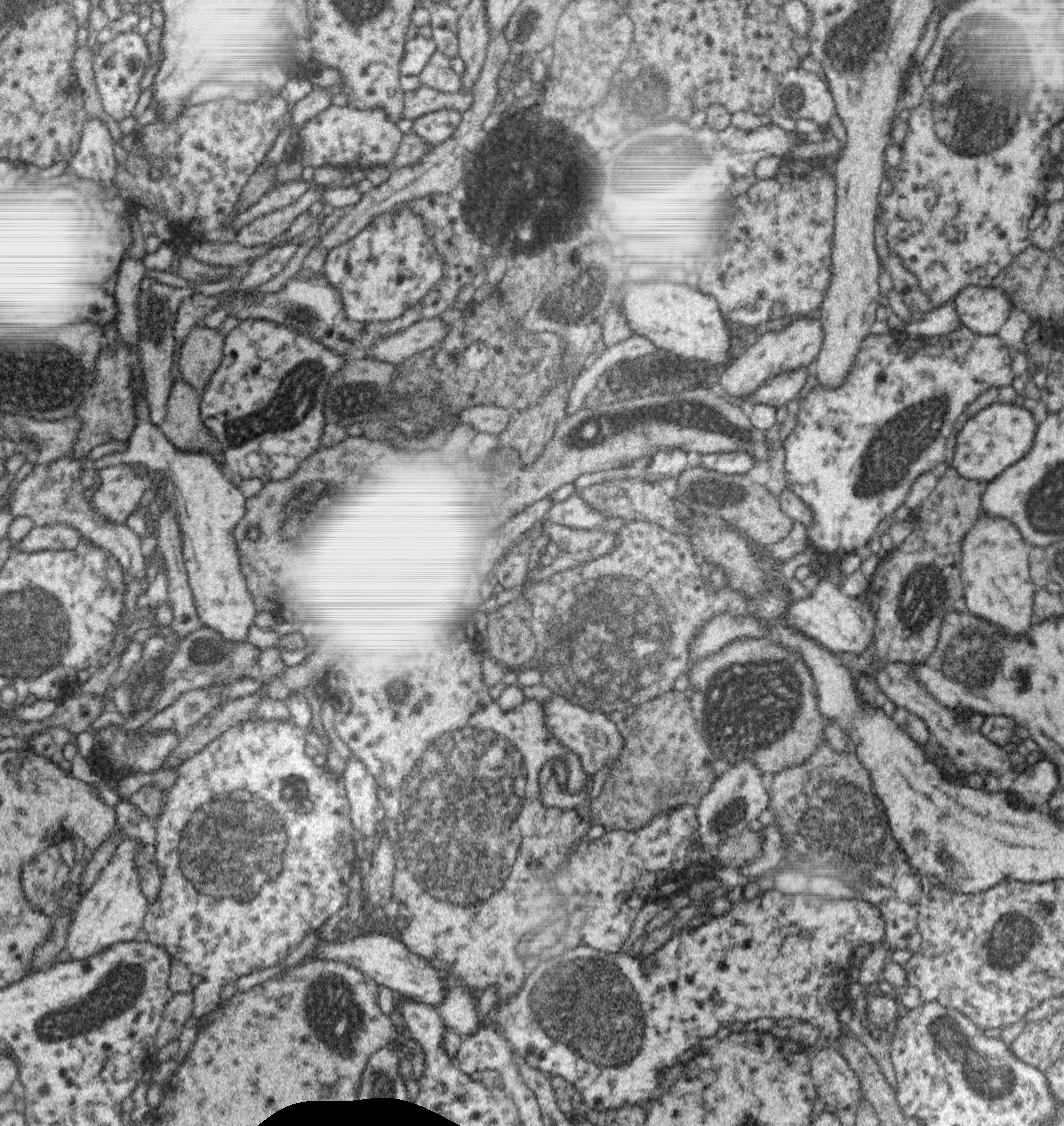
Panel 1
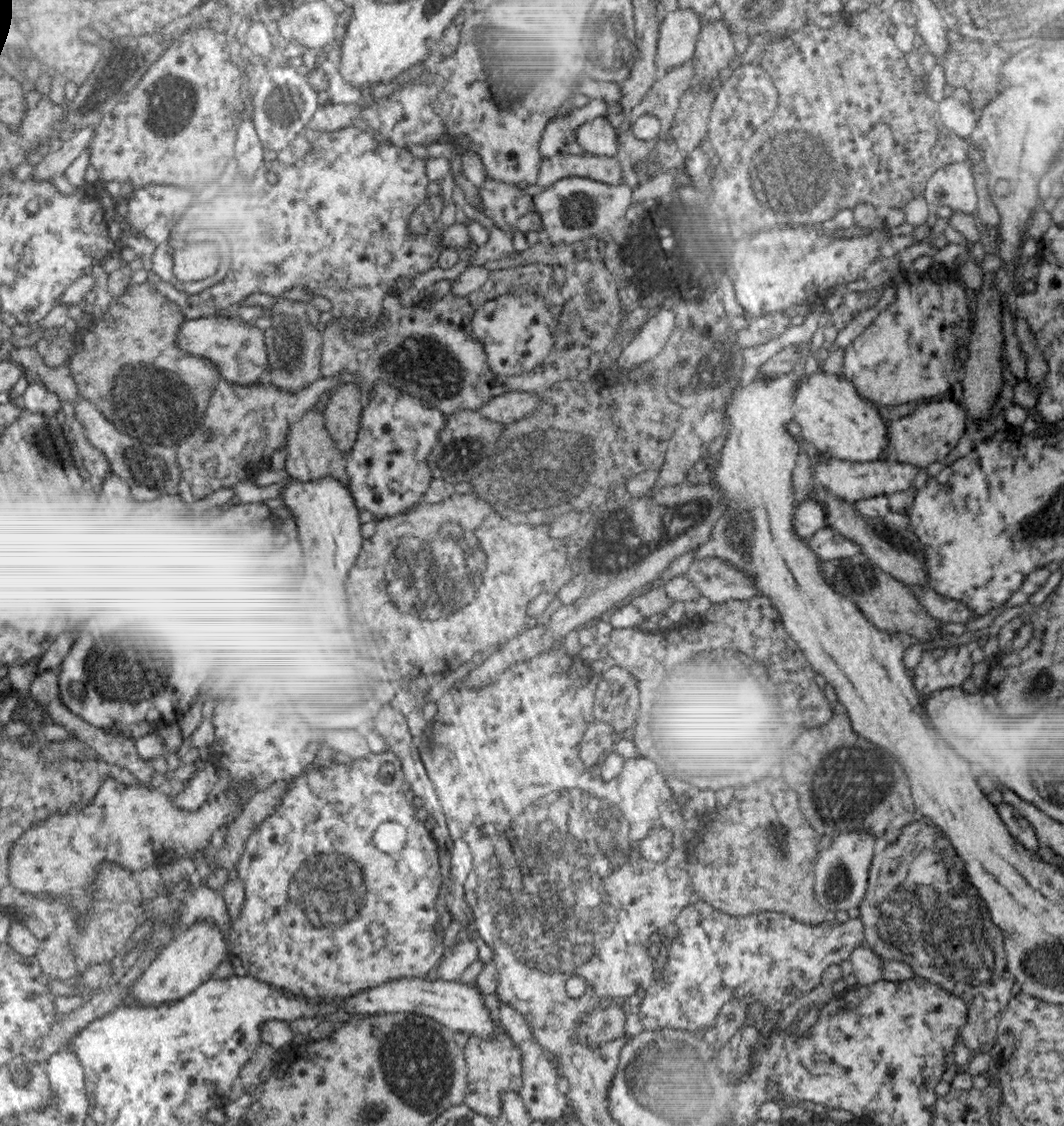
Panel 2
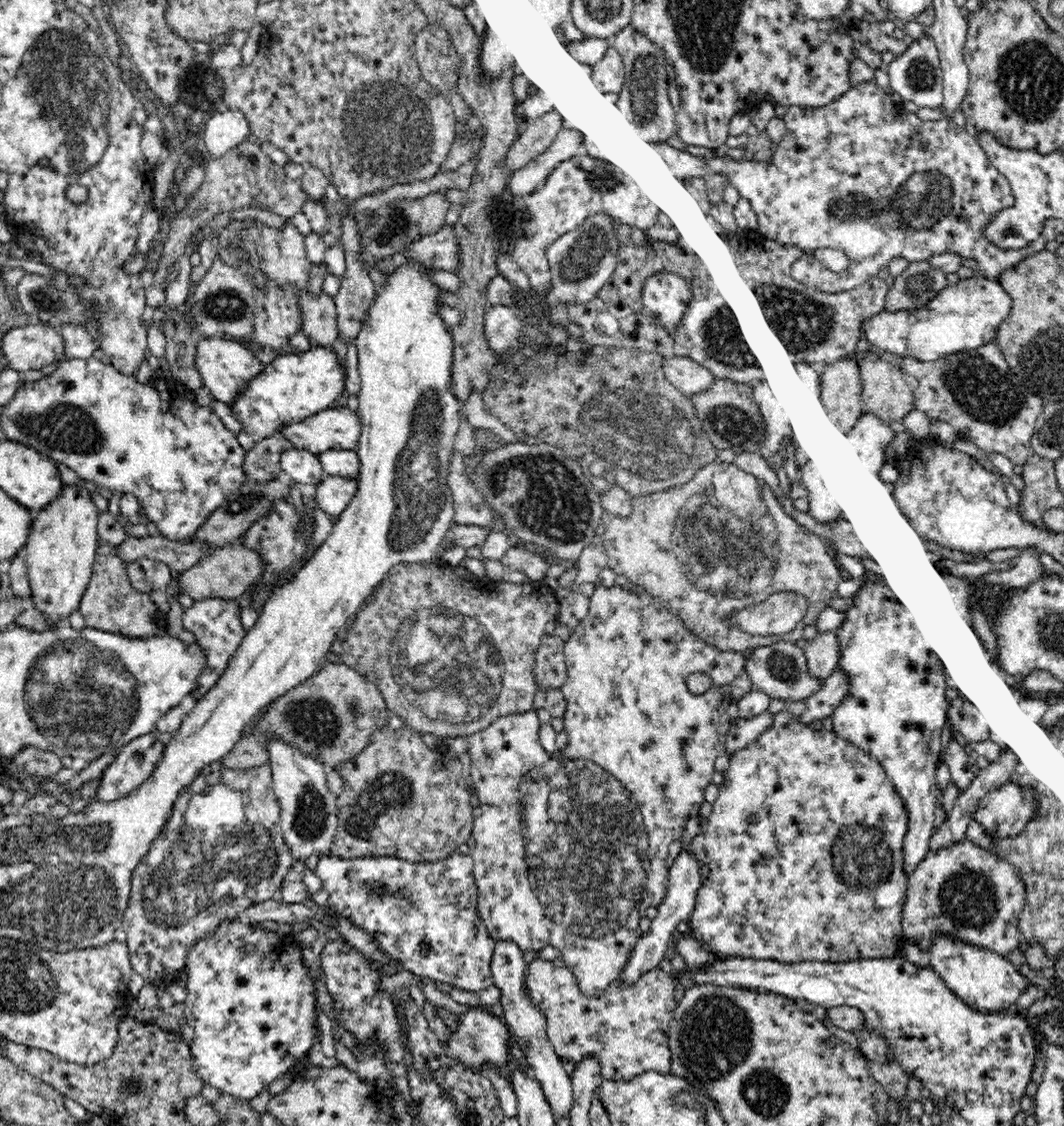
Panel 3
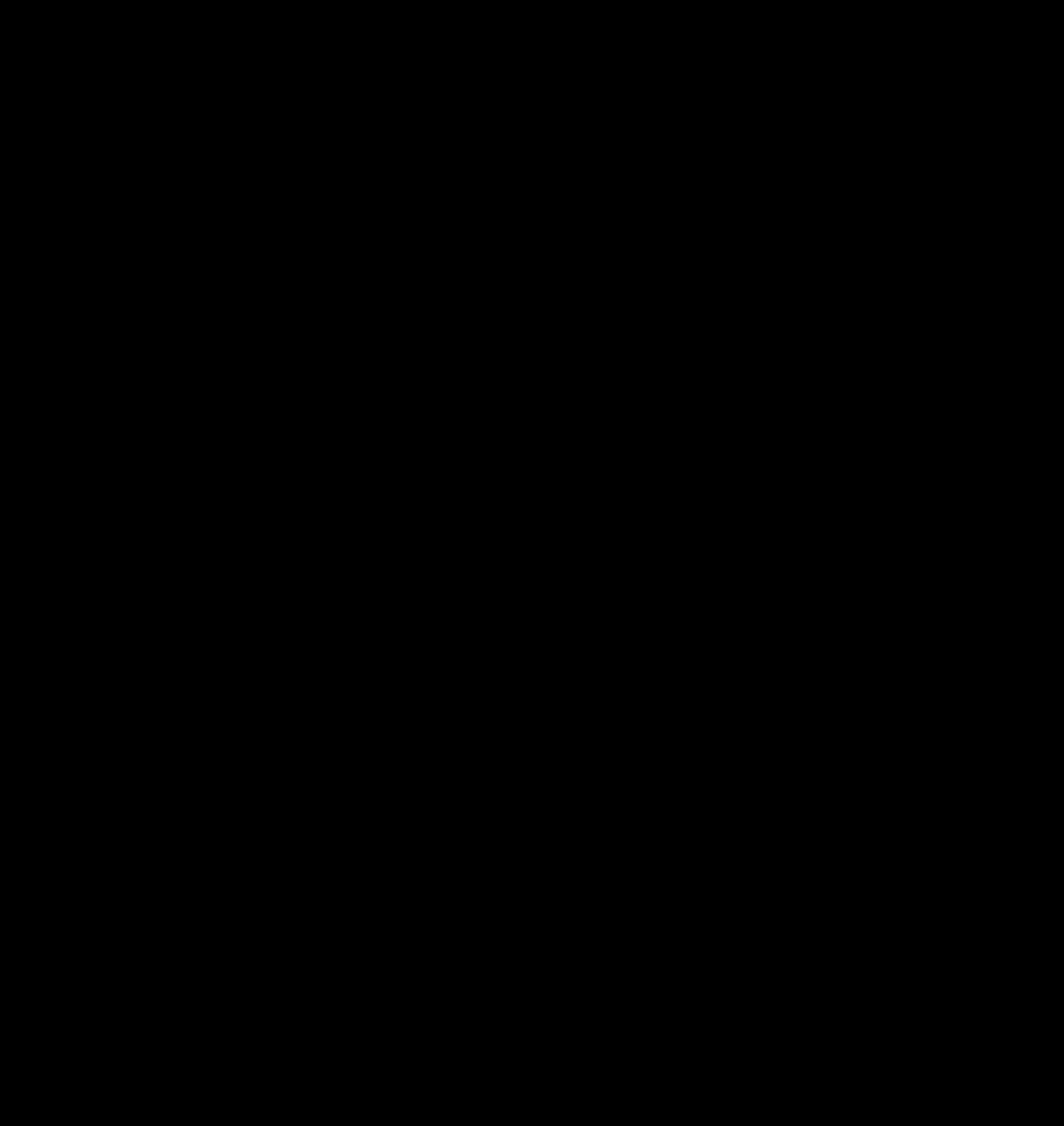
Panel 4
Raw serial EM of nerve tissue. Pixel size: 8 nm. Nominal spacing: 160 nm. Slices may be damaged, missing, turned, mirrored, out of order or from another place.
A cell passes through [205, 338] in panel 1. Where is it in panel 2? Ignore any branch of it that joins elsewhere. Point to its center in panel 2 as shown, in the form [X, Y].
[342, 414]

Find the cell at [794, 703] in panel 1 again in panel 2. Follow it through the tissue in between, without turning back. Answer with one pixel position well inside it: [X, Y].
[844, 784]

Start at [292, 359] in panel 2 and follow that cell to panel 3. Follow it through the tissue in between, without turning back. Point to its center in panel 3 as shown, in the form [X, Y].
[919, 284]

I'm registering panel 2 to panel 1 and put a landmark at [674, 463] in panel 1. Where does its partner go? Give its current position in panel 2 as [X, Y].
[797, 542]

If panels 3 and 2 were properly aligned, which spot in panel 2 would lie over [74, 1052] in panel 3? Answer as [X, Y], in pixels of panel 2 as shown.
[1053, 1112]

